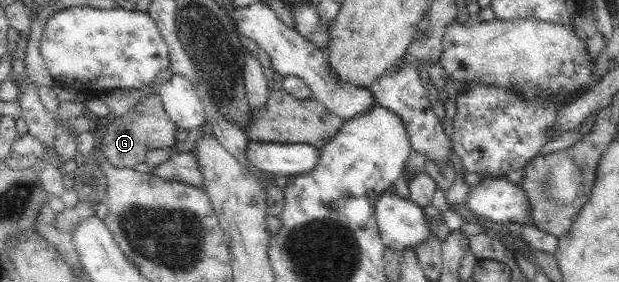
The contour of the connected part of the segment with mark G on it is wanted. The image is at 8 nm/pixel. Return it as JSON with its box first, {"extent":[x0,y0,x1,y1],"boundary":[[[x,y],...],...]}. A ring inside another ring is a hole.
{"extent":[100,94,178,169],"boundary":[[[158,94],[147,95],[139,99],[125,115],[114,117],[104,133],[100,149],[104,159],[114,167],[135,169],[146,161],[147,151],[171,148],[177,128],[178,125],[169,119]]]}

